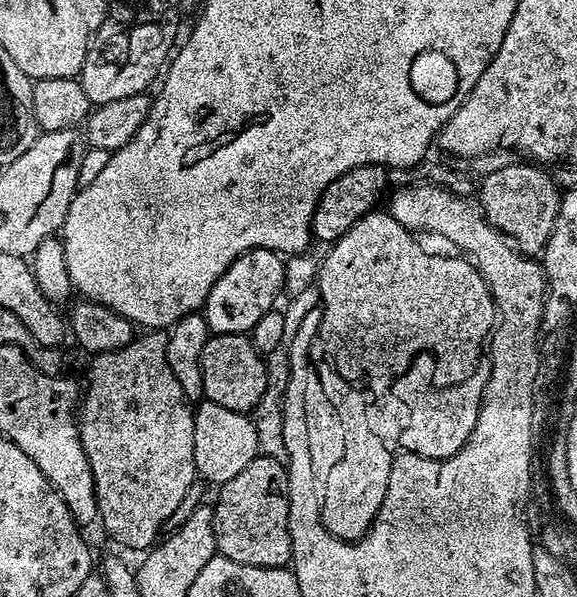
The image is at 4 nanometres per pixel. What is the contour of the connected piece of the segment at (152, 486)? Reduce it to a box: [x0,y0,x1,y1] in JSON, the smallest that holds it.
[78,330,196,550]

